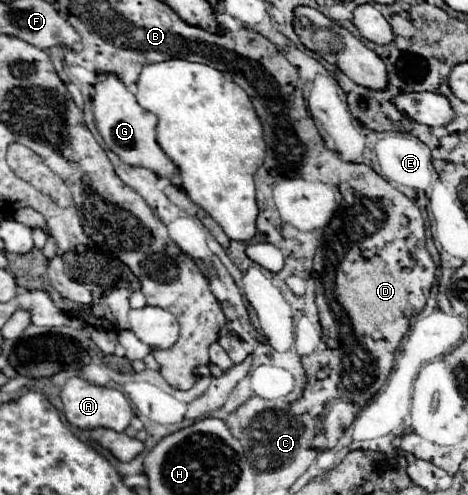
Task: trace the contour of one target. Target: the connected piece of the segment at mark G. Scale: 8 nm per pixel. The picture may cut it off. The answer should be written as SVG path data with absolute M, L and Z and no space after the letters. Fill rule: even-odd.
M114 73L100 75L100 81L94 85L94 97L92 97L92 113L98 133L102 135L104 143L128 165L146 167L162 177L172 179L178 169L176 165L166 157L166 153L156 143L156 115L142 109L136 103L136 97L128 91L128 87L118 79Z

